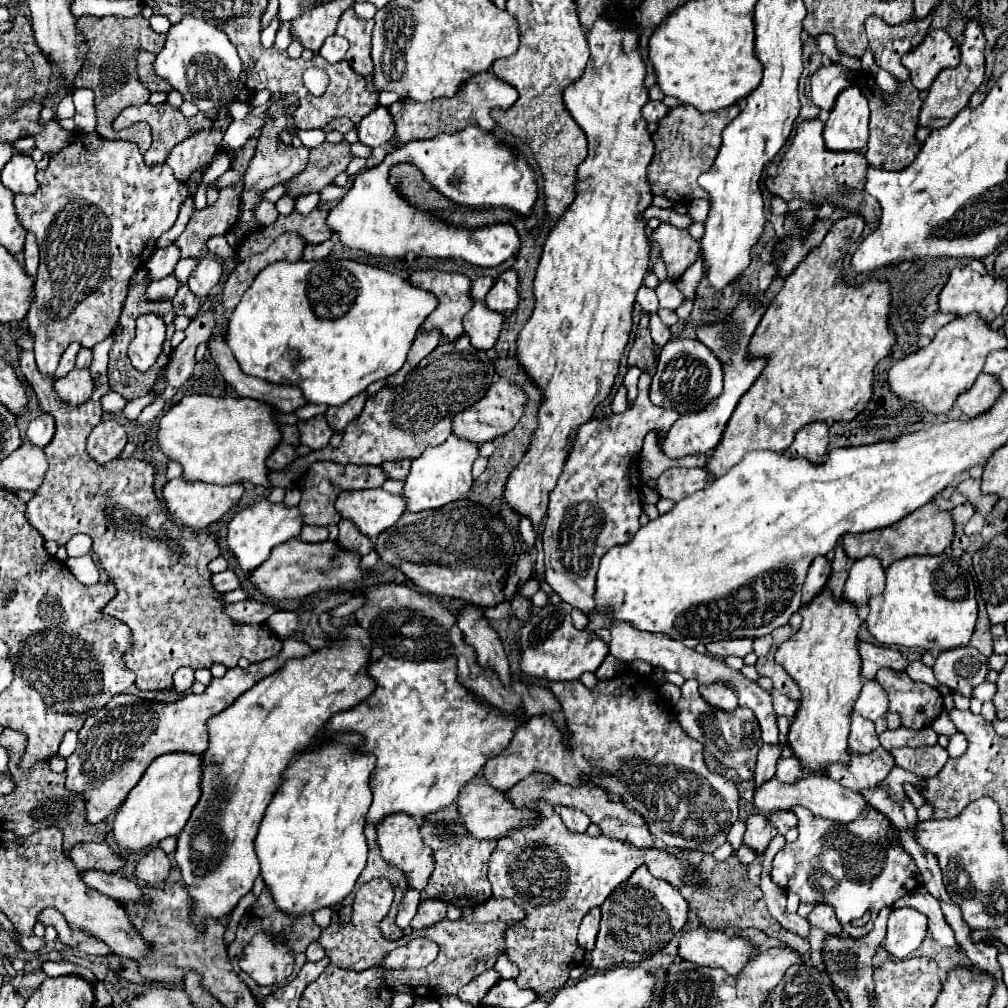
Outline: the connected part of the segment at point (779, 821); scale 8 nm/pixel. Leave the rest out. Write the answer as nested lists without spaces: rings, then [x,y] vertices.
[[[774,811],[768,815],[768,821],[778,829],[780,835],[786,835],[788,829],[796,825],[796,815],[792,811]]]

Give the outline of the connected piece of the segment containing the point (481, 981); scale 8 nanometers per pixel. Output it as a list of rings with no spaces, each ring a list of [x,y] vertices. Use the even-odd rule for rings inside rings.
[[[488,969],[484,973],[480,973],[478,977],[474,977],[468,985],[460,987],[460,991],[456,993],[462,1001],[466,1003],[472,1003],[472,1005],[478,1005],[480,999],[488,993],[488,989],[500,979],[500,975],[494,971],[494,969]]]

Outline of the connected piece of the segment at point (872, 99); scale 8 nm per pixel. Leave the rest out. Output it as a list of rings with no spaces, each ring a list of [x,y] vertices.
[[[868,73],[854,75],[854,85],[860,87],[860,91],[870,103],[870,137],[868,137],[868,149],[866,149],[868,163],[872,167],[886,169],[886,171],[904,169],[908,163],[912,163],[914,155],[920,149],[914,137],[918,129],[918,111],[920,111],[920,99],[918,99],[916,87],[912,87],[910,81],[904,81],[900,83],[900,93],[884,95],[884,91],[876,87],[874,77]]]

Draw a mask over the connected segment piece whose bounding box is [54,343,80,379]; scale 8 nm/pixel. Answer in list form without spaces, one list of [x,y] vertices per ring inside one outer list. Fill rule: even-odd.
[[[70,343],[70,345],[66,347],[66,351],[62,353],[62,357],[60,357],[60,361],[58,361],[58,369],[56,369],[56,373],[54,373],[56,379],[68,375],[68,371],[74,369],[74,359],[76,359],[78,349],[80,349],[80,343]]]

